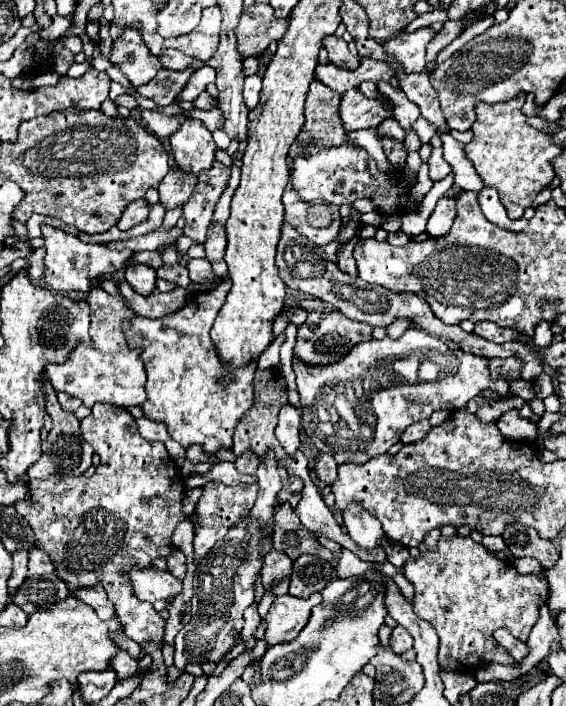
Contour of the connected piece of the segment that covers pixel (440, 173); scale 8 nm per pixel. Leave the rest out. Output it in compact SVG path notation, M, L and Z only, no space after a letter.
M434 148L432 150L432 154L428 158L428 166L430 166L430 178L432 180L442 180L452 172L450 164L442 156L442 148Z

